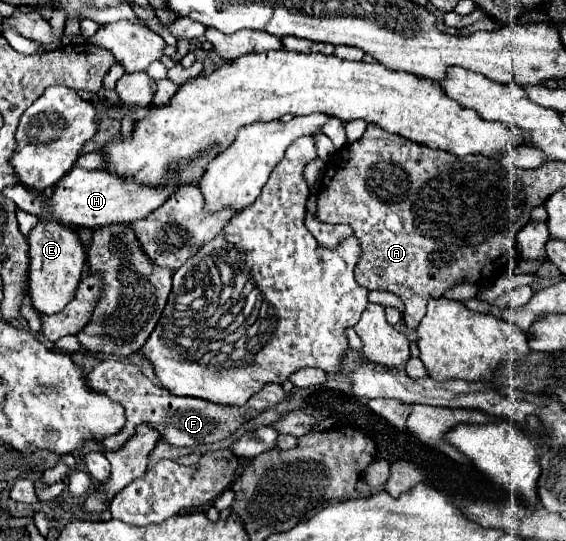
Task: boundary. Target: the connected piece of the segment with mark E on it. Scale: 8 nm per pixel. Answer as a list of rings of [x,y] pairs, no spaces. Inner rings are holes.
[[[40,219],[28,235],[30,243],[30,297],[32,307],[42,315],[60,313],[76,295],[84,269],[84,247],[72,227]]]

